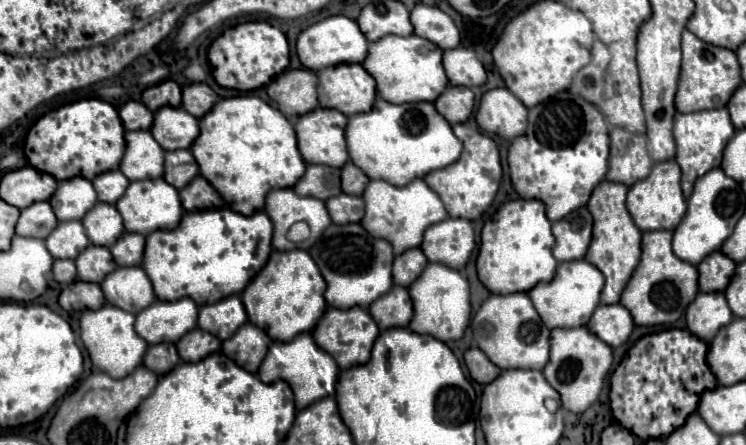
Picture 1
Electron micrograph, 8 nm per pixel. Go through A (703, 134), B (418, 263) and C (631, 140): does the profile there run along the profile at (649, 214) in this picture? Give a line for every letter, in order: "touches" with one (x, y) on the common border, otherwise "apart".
A: touches (680, 179)
B: apart
C: touches (643, 178)

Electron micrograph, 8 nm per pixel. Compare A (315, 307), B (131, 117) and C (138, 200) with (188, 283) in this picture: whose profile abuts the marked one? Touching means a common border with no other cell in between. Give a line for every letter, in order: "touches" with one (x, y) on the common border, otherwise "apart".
A: touches (258, 272)
B: apart
C: touches (167, 228)

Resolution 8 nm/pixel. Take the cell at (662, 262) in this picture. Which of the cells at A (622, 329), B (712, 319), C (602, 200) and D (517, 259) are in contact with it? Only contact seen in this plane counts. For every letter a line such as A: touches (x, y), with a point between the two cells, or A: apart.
A: touches (628, 311)
B: touches (691, 302)
C: touches (635, 267)
D: apart

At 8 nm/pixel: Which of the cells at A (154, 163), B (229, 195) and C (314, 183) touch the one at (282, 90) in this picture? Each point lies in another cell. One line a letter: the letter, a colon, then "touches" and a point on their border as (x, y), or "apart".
A: apart
B: touches (280, 110)
C: apart

